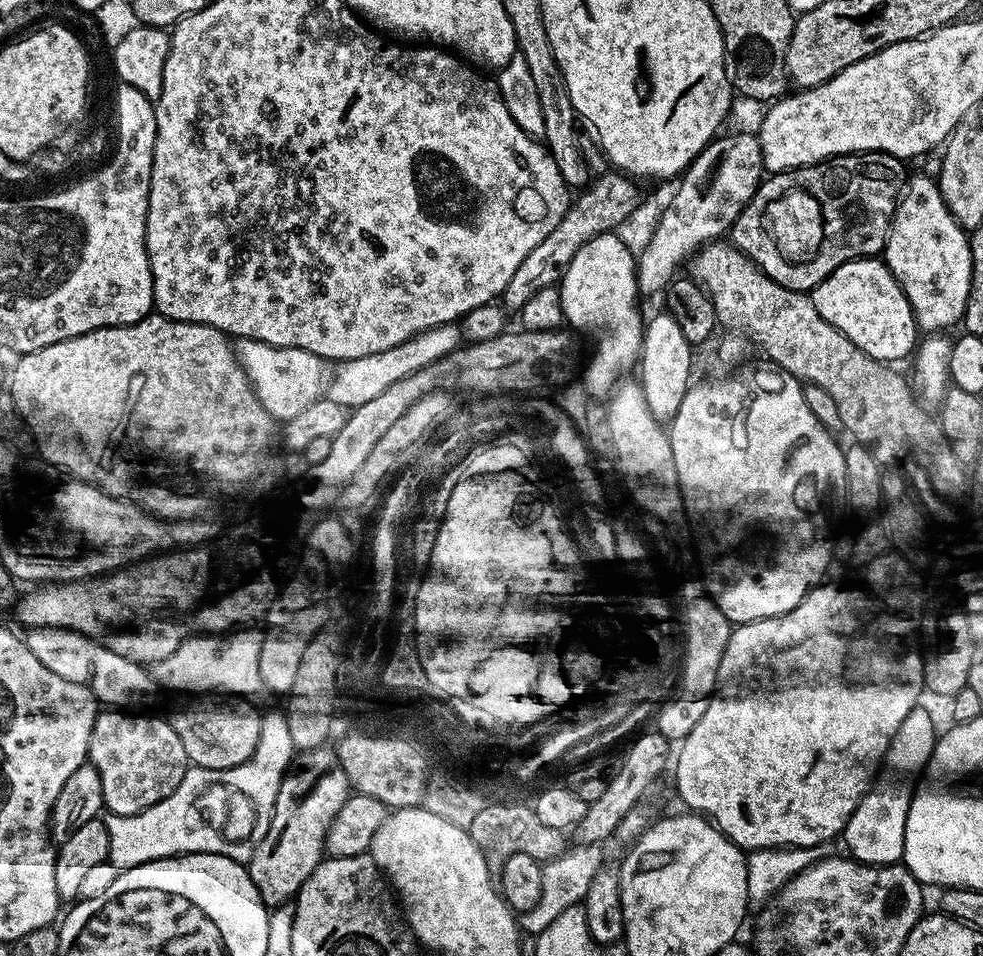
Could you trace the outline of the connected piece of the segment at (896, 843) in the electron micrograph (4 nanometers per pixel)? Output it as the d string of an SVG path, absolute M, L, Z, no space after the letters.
M917 706L902 718L902 726L898 726L898 734L888 747L886 757L887 767L896 772L885 771L869 788L868 793L860 799L854 814L846 822L842 833L842 841L848 849L847 855L859 864L899 864L904 858L904 843L906 842L906 818L910 814L914 780L908 772L923 773L928 767L928 760L936 748L938 731L932 716L923 706Z

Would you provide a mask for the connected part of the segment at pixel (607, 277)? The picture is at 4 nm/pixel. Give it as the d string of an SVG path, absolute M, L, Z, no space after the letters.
M615 231L604 232L586 242L566 266L558 285L565 321L584 332L592 332L596 343L582 379L584 388L592 396L612 392L617 381L637 367L644 341L646 320L640 317L640 308L636 305L638 260L616 235Z

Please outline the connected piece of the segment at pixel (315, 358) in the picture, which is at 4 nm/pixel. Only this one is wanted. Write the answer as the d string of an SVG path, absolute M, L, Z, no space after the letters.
M243 338L237 339L234 347L236 359L244 367L265 417L273 416L278 422L288 421L325 395L325 361L317 353L301 348L275 348L266 342Z

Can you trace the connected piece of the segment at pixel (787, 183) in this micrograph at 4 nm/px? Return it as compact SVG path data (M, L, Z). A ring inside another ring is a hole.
M852 152L849 156L834 156L831 160L821 160L818 164L808 164L805 168L792 168L789 172L769 175L767 178L761 179L759 188L752 195L752 201L741 210L739 218L732 225L730 229L731 243L736 245L739 252L746 253L767 276L774 278L774 282L778 282L795 292L811 293L812 289L818 287L838 266L851 260L876 258L883 253L884 243L888 241L888 232L892 228L892 215L896 212L896 205L906 184L904 168L906 168L905 161L885 152ZM796 200L813 200L816 203L812 208L813 214L816 215L816 224L796 225Z

